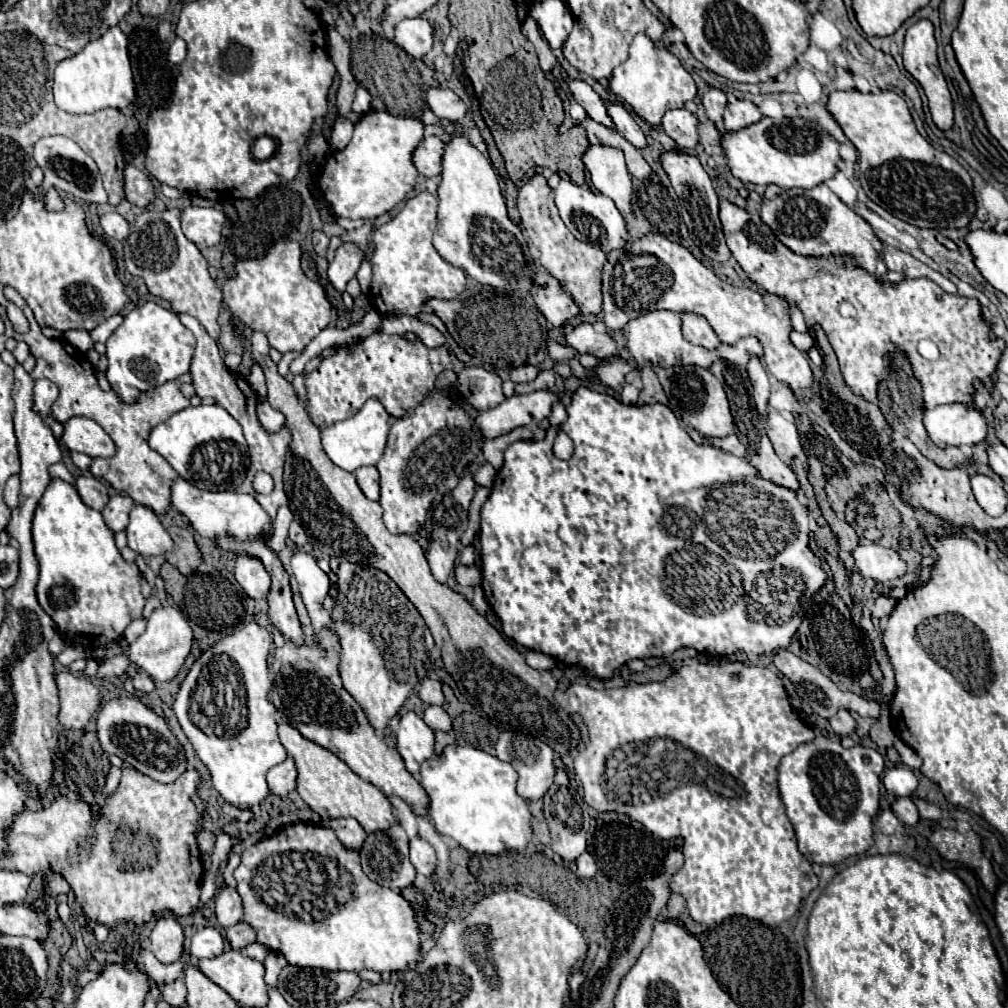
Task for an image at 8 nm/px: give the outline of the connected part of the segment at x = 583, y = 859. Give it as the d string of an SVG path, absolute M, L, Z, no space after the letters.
M589 853L579 855L575 863L577 863L577 875L579 875L581 879L591 879L591 877L595 875L595 871L597 871L595 859L593 859Z

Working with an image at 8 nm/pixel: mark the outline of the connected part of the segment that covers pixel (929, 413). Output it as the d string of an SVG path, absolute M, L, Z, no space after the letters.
M967 401L967 403L951 403L951 405L941 405L941 407L933 407L933 409L925 409L923 407L923 425L929 433L929 437L937 443L937 445L975 445L981 443L987 435L987 423L985 417L981 415L981 411L977 411L975 401Z

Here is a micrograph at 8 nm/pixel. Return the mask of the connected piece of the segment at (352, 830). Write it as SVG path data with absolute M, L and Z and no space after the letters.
M339 817L339 819L321 819L319 821L321 827L331 827L335 831L335 835L339 837L339 841L347 847L347 849L359 849L367 837L367 833L363 831L363 827L351 819L351 817Z

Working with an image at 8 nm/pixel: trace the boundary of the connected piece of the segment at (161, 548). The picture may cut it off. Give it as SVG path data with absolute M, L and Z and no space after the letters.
M135 505L131 509L125 533L127 533L127 545L143 557L161 555L173 549L173 539L169 537L169 533L163 529L157 515L149 507Z

